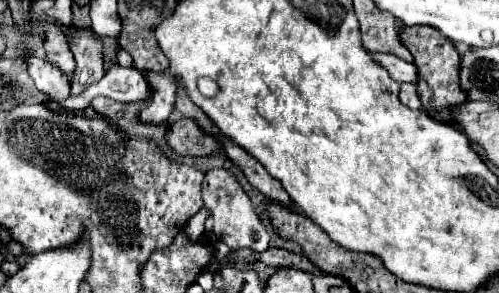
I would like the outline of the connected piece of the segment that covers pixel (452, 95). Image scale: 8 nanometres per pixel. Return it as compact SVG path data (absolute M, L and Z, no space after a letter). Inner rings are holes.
M405 26L401 30L401 42L407 46L407 50L413 54L415 64L419 68L419 98L423 102L423 108L437 120L453 122L451 108L461 106L467 96L459 86L459 52L455 44L445 38L437 28L431 26Z

